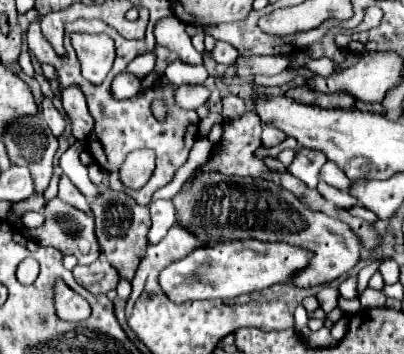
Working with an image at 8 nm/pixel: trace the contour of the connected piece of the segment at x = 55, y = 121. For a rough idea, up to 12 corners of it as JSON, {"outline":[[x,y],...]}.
{"outline":[[44,98],[40,104],[42,116],[54,136],[64,132],[62,114]]}

